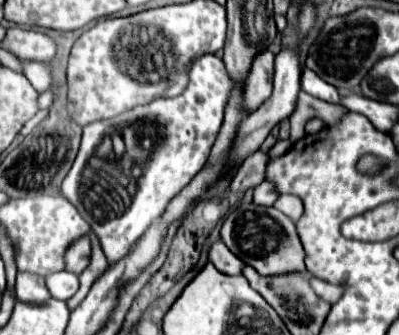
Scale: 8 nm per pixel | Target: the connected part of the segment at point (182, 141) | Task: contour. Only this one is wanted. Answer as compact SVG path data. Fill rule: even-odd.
M203 55L193 63L189 85L179 97L155 99L113 119L89 123L83 129L79 155L61 191L99 237L109 263L127 255L131 243L135 243L135 239L147 231L149 223L165 211L169 199L173 199L173 195L177 195L207 163L217 131L221 129L225 103L233 89L235 81L229 77L223 61L215 55ZM149 125L155 125L153 133L145 129ZM125 127L137 127L139 155L131 151L117 155L113 151L113 139L123 137Z

